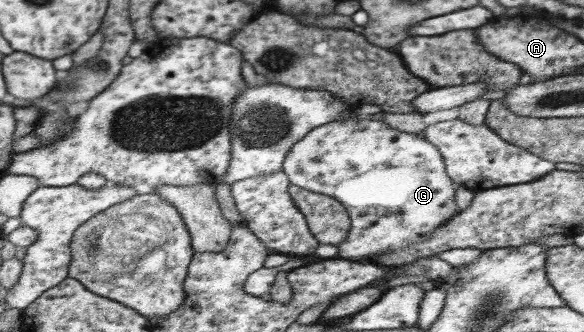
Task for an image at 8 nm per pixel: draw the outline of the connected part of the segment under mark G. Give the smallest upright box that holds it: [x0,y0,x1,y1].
[281,115,458,261]

